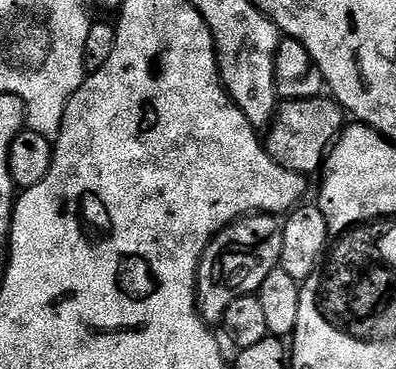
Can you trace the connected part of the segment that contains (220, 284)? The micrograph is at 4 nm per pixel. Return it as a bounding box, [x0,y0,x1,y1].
[197,214,282,324]

